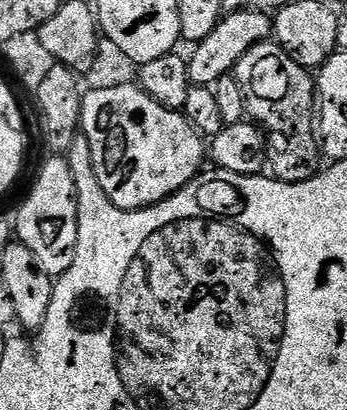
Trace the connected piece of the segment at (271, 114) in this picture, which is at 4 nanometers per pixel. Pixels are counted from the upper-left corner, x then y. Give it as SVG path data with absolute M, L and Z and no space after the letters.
M267 39L246 50L246 54L242 54L242 58L236 63L234 75L244 95L247 115L255 121L268 141L266 164L271 175L277 180L293 184L309 180L321 171L322 149L318 139L318 101L313 73L307 68L298 66L298 62L294 62L294 58L290 58L290 54L286 54L286 50L282 50L280 44Z

